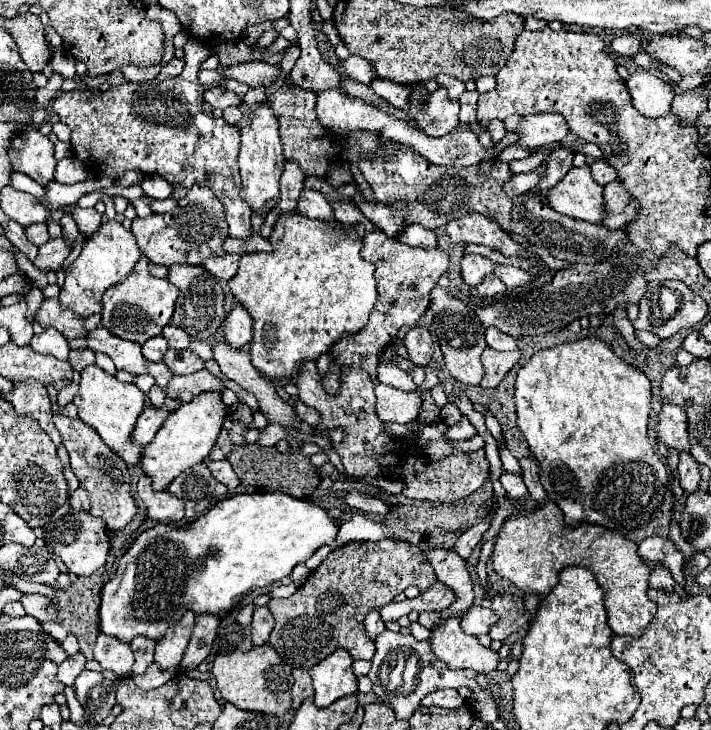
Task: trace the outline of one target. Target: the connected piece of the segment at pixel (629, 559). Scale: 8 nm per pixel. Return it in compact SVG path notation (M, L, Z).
M551 501L529 513L525 513L523 505L515 507L517 513L501 525L501 531L495 537L491 555L493 569L503 579L515 583L523 593L545 597L557 583L557 575L563 567L585 567L595 575L599 587L605 589L605 611L613 633L631 637L643 635L643 629L653 619L657 605L647 597L649 567L641 557L637 557L637 545L607 527L591 523L581 523L577 527L565 525L561 509Z

